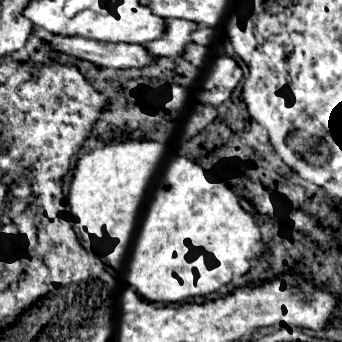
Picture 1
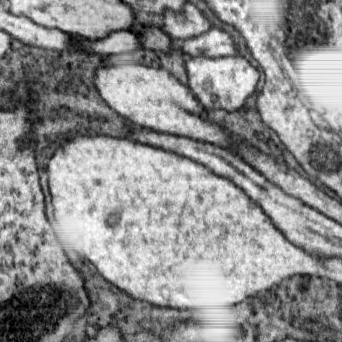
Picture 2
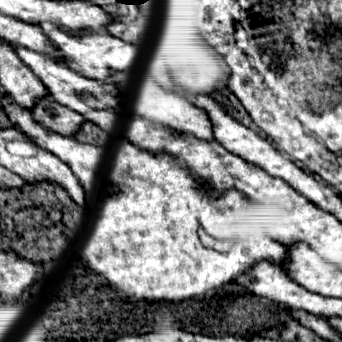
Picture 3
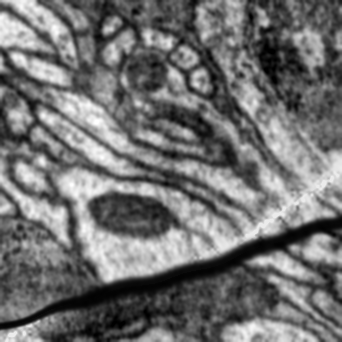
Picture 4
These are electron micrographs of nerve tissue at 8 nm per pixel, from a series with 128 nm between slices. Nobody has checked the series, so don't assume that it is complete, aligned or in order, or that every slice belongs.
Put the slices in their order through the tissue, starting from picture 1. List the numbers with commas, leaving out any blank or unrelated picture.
1, 2, 3, 4

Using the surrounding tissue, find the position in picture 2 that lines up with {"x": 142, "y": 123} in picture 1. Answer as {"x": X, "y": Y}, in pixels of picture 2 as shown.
{"x": 117, "y": 116}

